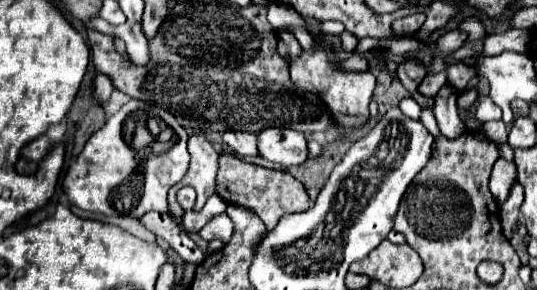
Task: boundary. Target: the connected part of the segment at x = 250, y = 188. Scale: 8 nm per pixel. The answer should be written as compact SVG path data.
M229 153L219 155L217 193L227 203L239 203L239 205L253 209L263 219L267 229L273 229L277 225L277 221L287 213L297 213L297 211L309 209L309 197L305 193L305 187L293 175L289 175L287 171L275 171L275 169L265 169L265 167L247 163Z

